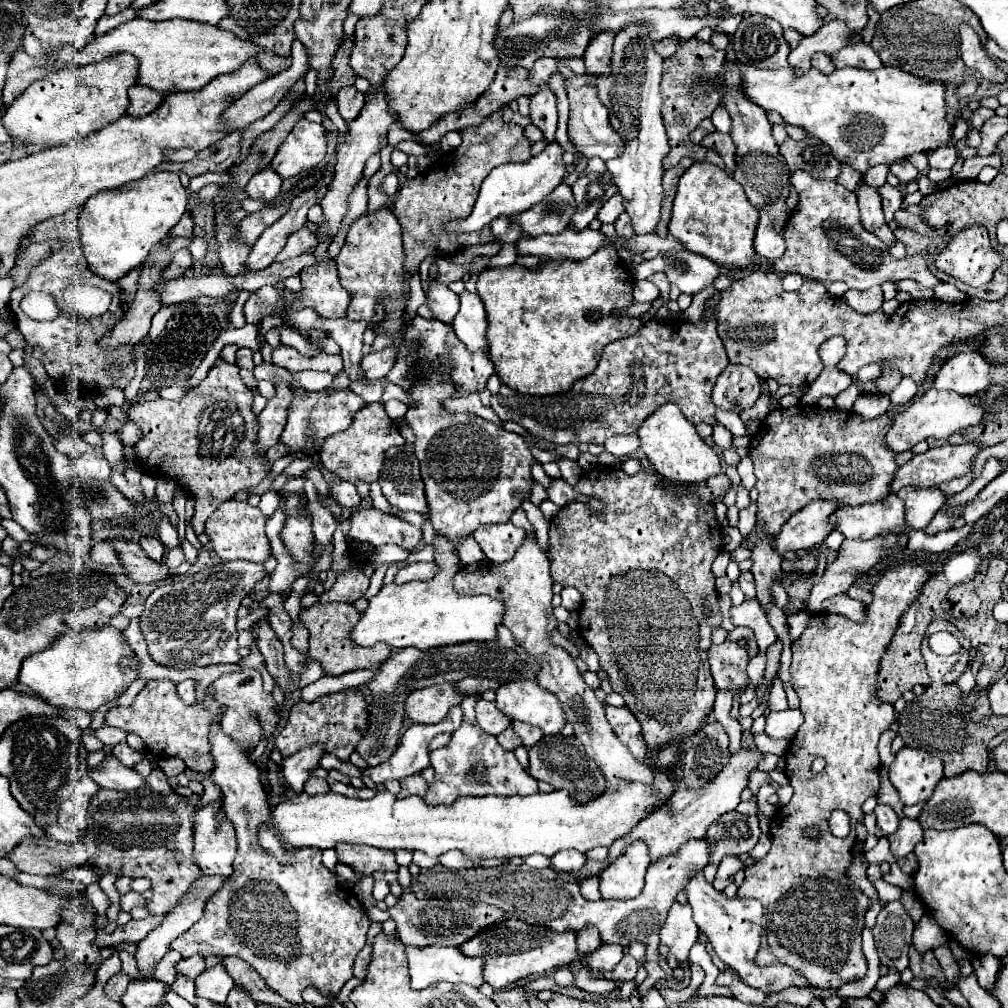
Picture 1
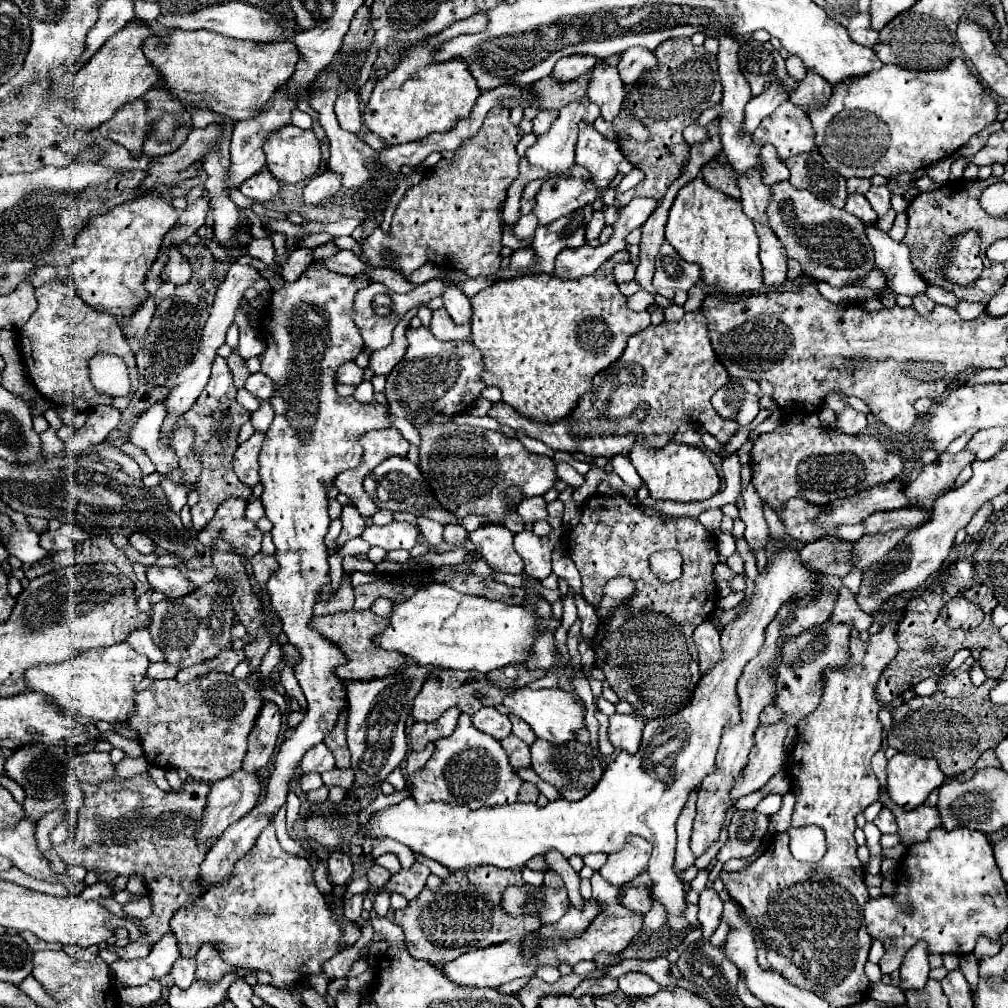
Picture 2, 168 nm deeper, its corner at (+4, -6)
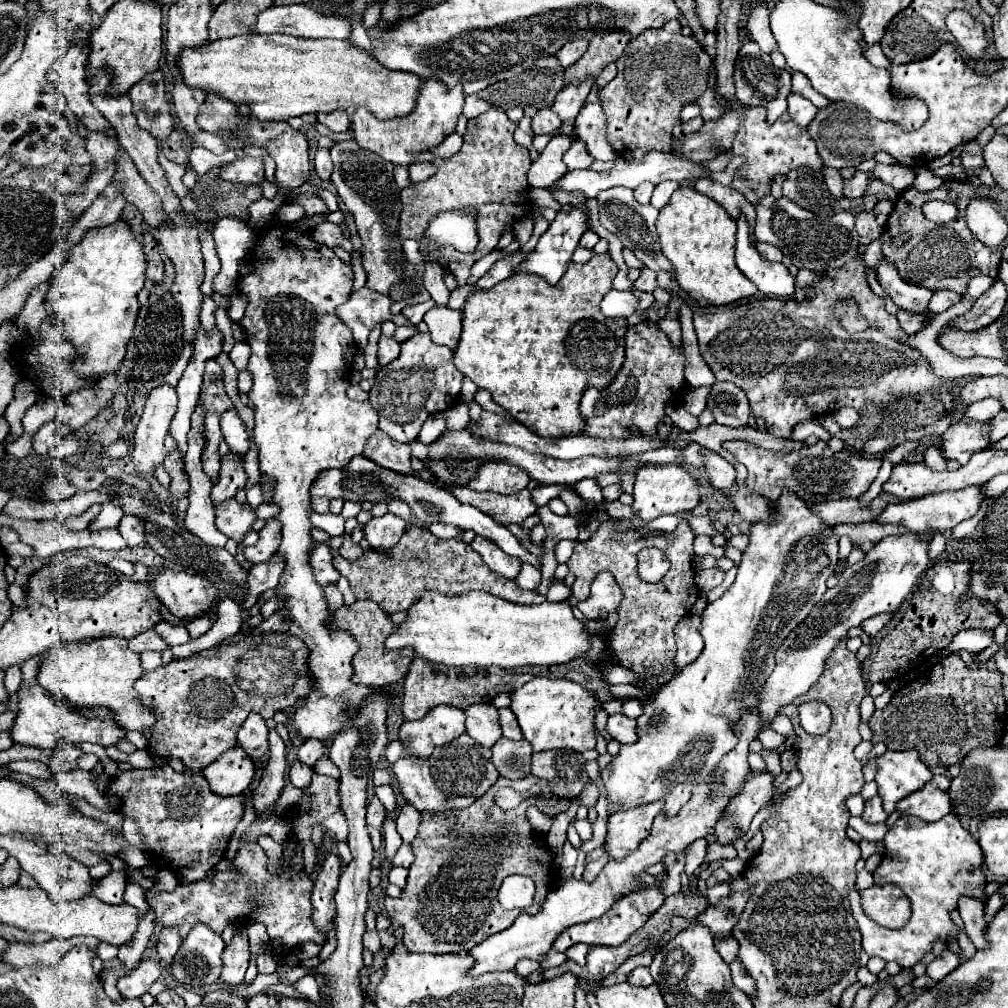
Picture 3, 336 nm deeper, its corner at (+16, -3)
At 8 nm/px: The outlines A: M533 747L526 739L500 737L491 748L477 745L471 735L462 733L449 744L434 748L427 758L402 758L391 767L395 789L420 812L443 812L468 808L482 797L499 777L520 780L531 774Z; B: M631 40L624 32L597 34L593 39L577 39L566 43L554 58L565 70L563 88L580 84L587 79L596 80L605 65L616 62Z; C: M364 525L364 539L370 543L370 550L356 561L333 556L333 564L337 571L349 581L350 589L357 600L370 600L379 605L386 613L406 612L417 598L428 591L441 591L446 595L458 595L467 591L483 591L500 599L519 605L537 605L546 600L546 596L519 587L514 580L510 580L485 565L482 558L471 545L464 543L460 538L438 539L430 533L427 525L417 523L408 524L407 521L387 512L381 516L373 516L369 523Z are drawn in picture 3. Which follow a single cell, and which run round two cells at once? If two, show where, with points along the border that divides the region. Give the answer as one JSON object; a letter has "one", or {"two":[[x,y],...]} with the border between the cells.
{"A":{"two":[[491,748],[491,761],[501,775]]},"B":{"two":[[589,42],[581,56],[564,69]]},"C":{"two":[[409,524],[399,540],[391,548],[371,548]]}}

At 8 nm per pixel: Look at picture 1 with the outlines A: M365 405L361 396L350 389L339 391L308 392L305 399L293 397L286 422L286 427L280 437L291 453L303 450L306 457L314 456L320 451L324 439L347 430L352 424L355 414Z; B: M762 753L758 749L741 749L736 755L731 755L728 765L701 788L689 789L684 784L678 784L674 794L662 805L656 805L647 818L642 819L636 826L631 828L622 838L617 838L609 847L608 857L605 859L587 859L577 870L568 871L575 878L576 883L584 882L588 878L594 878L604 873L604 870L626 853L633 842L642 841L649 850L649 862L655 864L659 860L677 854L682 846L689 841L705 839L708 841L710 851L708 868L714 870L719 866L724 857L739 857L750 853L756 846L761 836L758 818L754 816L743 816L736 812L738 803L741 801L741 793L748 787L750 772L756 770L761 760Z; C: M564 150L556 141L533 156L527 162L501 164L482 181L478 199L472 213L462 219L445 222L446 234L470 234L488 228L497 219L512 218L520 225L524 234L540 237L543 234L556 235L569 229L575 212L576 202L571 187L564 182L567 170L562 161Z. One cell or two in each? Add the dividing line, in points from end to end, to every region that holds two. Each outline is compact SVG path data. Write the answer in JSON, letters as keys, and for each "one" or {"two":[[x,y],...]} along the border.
{"A":"one","B":{"two":[[735,809],[725,811],[714,821],[707,828],[705,838]]},"C":{"two":[[563,181],[535,204],[528,209],[523,209],[512,218]]}}

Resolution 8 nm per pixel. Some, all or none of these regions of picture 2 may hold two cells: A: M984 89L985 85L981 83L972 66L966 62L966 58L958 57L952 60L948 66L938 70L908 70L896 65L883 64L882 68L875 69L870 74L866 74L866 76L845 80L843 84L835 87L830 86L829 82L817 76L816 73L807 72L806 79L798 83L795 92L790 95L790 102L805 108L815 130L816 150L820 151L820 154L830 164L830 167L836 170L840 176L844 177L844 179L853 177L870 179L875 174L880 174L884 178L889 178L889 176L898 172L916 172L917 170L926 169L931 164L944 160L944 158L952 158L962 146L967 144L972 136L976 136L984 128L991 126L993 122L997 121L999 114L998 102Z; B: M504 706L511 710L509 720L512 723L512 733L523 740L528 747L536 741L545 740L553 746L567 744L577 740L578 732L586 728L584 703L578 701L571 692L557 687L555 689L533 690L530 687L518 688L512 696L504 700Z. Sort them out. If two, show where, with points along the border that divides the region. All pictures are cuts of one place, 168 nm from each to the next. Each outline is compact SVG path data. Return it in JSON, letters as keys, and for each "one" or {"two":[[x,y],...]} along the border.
{"A":{"two":[[833,87],[830,98],[823,106],[809,106],[805,108]]},"B":{"two":[[511,713],[523,719],[537,738]]}}

